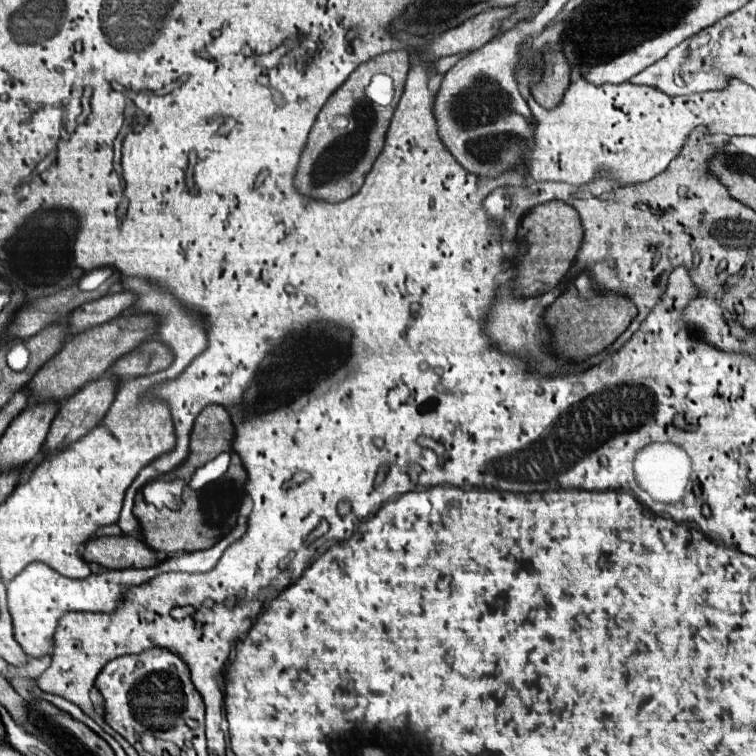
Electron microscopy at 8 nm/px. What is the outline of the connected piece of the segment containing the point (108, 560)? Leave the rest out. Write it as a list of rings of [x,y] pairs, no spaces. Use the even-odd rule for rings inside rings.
[[[132,535],[92,539],[86,543],[82,557],[88,563],[100,563],[106,569],[144,569],[160,563],[156,551],[150,549],[142,539],[136,539]]]

